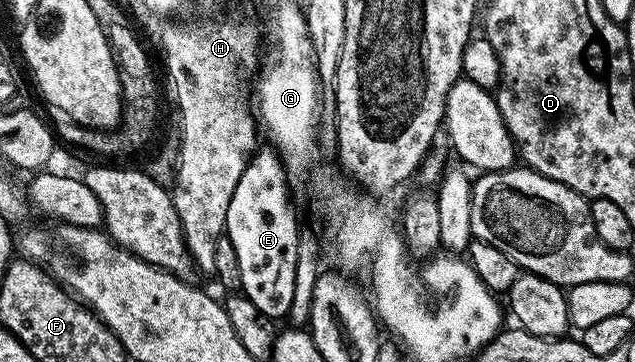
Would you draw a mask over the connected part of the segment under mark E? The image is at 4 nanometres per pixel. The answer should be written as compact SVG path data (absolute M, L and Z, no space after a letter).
M257 150L249 159L234 197L230 197L224 229L226 238L234 245L234 253L238 253L242 293L262 313L280 321L289 314L294 301L295 262L302 223L296 220L296 207L288 196L285 160L275 150L267 150Z

